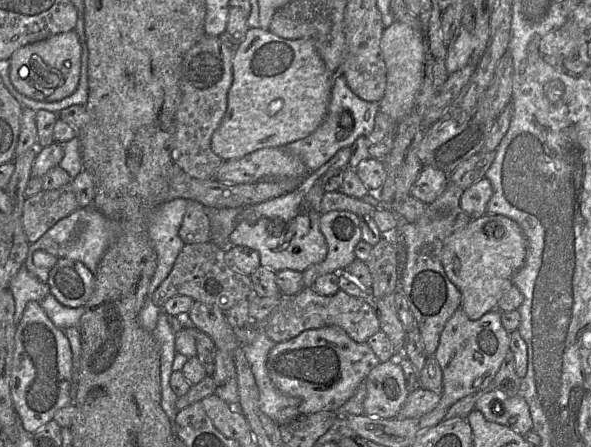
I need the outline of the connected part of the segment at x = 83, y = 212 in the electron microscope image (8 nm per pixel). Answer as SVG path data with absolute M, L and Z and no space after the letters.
M79 208L56 222L36 242L29 243L24 266L33 274L33 270L35 270L33 256L36 252L43 251L59 258L79 261L94 274L103 254L119 235L120 224L110 221L97 209Z

